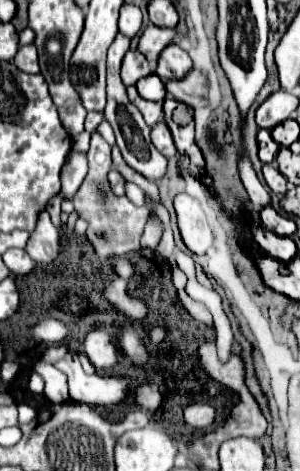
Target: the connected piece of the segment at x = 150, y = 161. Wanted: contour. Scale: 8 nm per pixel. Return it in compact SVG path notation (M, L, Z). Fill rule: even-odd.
M121 33L117 35L115 43L109 47L109 55L107 55L107 107L105 107L105 121L109 121L109 125L115 131L117 137L117 145L121 149L123 159L141 175L145 175L147 179L159 179L165 175L165 167L167 167L167 159L155 149L155 145L151 143L151 127L143 121L143 115L139 113L139 109L135 109L135 105L131 105L125 85L119 77L119 67L121 67L121 59L129 49L129 39L123 37Z

